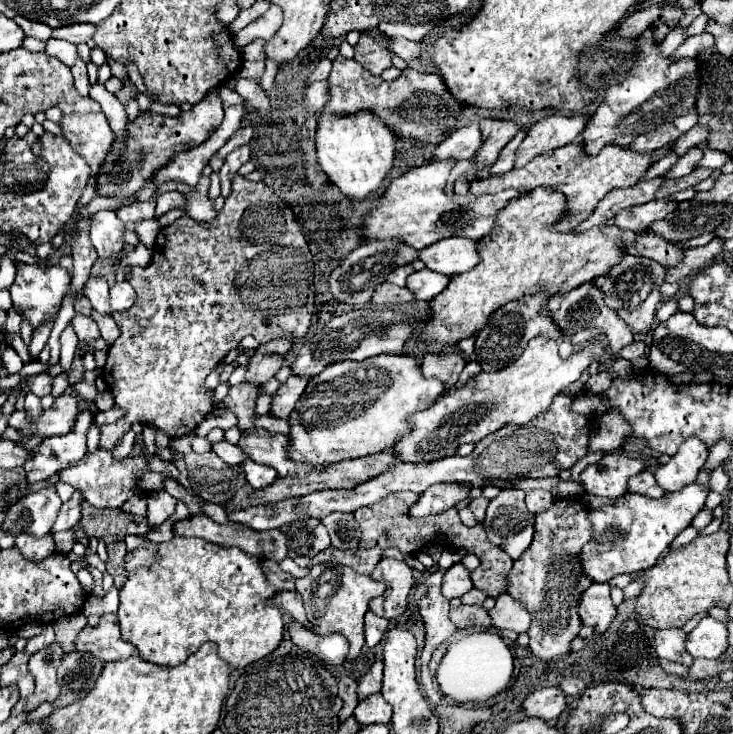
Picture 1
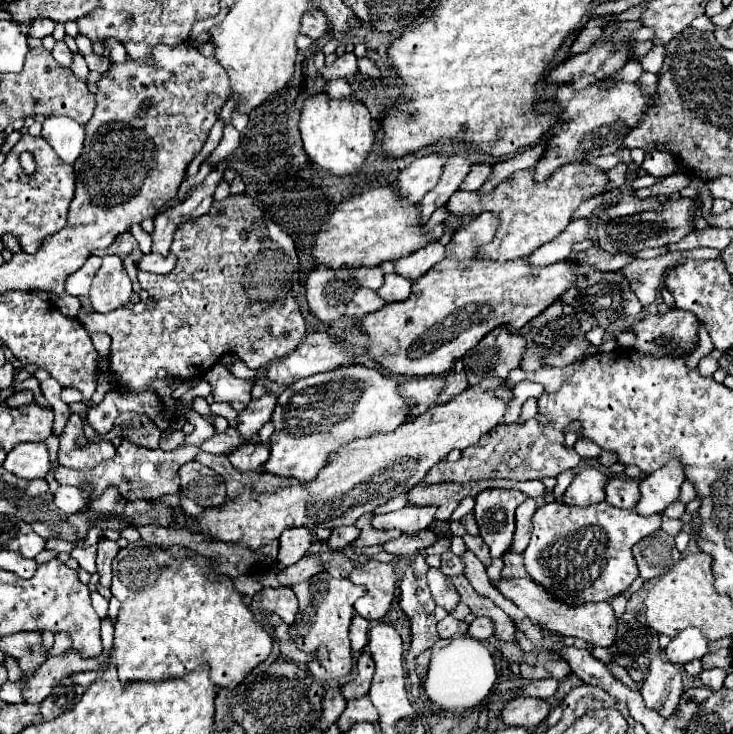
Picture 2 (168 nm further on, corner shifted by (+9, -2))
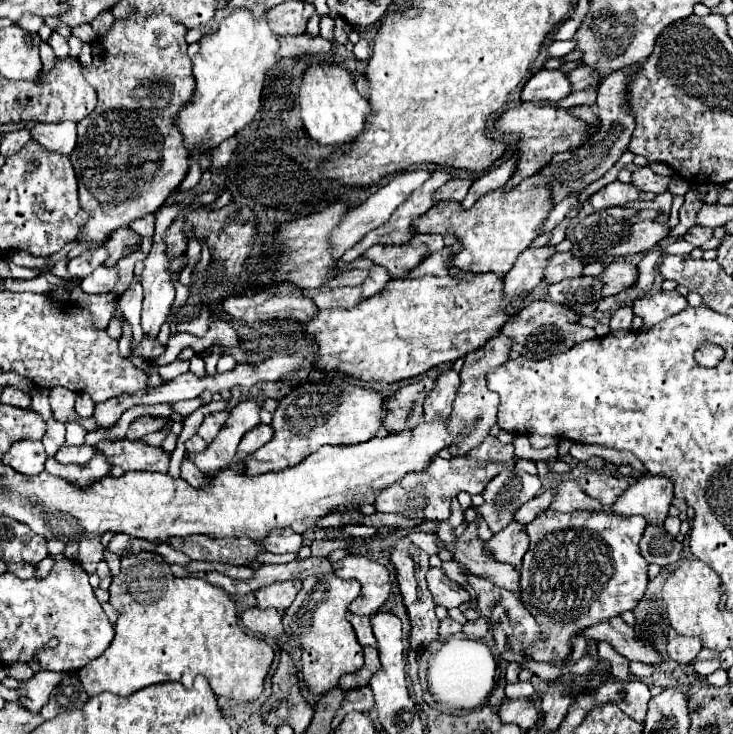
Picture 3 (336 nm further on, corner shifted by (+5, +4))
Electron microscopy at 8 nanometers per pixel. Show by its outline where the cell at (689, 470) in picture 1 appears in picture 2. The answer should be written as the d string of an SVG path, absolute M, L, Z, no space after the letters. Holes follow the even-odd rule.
M677 460L667 462L663 468L645 476L639 484L641 498L635 506L635 512L641 516L661 514L667 506L671 506L679 498L679 488L683 484L683 466Z

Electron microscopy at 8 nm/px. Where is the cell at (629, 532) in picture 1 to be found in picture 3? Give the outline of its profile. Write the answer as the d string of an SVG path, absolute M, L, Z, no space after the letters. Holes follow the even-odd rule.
M545 510L527 524L531 546L523 558L521 568L521 600L541 624L541 632L545 632L545 640L529 648L529 656L533 656L533 660L551 662L565 658L571 652L571 640L577 636L577 632L581 632L581 628L597 624L597 620L619 616L621 612L633 610L637 606L647 588L647 562L639 554L637 546L645 526L647 520L643 516L619 516L605 510L575 510L569 514Z

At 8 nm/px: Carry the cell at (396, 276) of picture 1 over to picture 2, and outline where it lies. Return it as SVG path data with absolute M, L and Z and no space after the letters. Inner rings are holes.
M379 266L375 268L359 268L355 270L355 278L353 278L359 286L371 288L371 290L379 290L383 284L383 270Z

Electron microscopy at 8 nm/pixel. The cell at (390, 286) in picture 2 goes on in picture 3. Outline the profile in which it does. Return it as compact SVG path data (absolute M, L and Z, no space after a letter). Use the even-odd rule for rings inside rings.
M373 266L369 270L369 280L365 280L365 284L363 284L363 296L365 298L375 296L377 292L381 292L389 284L389 280L391 280L391 274L389 274L387 268Z

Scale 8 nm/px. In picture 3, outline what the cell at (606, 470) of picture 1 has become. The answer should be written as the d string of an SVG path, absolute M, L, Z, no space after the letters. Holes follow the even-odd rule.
M563 480L557 486L557 496L553 498L551 506L559 512L573 512L573 510L603 510L601 502L587 496L577 480Z

